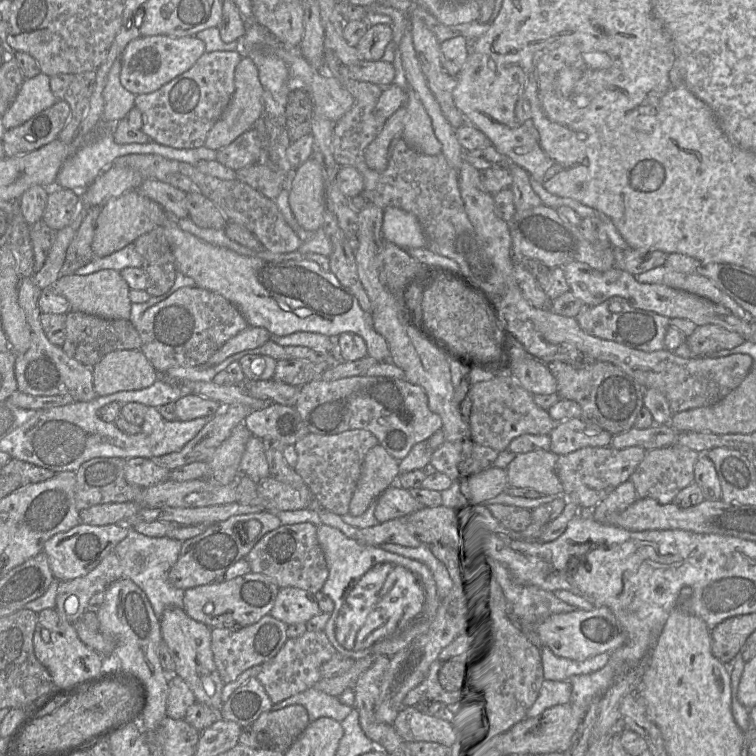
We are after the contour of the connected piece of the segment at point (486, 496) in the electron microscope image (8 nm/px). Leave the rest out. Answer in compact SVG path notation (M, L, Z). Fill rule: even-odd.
M499 466L462 479L460 485L473 509L489 509L494 499L509 487L506 469Z

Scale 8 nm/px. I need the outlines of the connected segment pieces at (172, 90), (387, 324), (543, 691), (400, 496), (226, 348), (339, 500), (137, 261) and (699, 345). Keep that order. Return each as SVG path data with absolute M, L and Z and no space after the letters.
M238 51L205 52L188 71L158 90L135 95L134 106L142 114L141 131L163 146L176 149L204 146L208 132L233 96L235 69L242 58Z
M366 202L358 212L358 245L354 251L360 281L372 304L372 326L386 339L391 354L390 361L403 369L407 381L423 387L426 391L430 409L442 419L445 440L455 442L469 439L470 427L461 414L460 404L454 399L455 387L450 372L451 358L433 342L422 326L421 314L417 317L406 299L407 290L412 284L423 289L436 270L410 256L406 249L383 241L381 232L383 216L384 209Z
M547 681L544 682L538 692L537 698L528 710L524 719L517 723L512 729L523 721L538 717L546 710L552 709L555 706L570 703L571 700L571 685L568 681Z
M393 484L377 498L375 518L379 523L404 518L423 507L408 490Z
M248 325L244 330L225 342L209 357L206 363L199 365L199 367L218 365L233 354L260 347L270 339L270 335L271 333L265 328Z
M363 429L333 435L308 433L294 444L297 463L293 469L308 486L320 508L343 516L349 512L349 504L361 475L365 455L376 445L379 445L377 438Z
M131 243L122 248L121 250L116 251L106 257L94 257L86 265L79 268L76 271L76 274L88 275L105 269L113 269L119 272L126 267L141 268L141 266L141 256L136 251L135 244Z
M711 324L697 326L694 332L686 338L689 349L697 357L705 357L713 352L732 349L745 341L737 332Z

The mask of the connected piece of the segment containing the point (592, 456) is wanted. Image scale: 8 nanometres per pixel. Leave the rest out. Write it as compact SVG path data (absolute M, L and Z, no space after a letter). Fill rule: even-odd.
M611 446L586 447L572 453L558 456L556 474L563 487L563 497L574 503L579 511L592 510L616 487L629 480L641 463L646 450L641 447L615 449Z

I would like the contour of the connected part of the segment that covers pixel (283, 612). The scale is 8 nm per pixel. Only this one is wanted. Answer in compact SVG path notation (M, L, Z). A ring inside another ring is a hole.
M293 587L280 588L270 615L286 625L306 623L321 612L314 596Z

